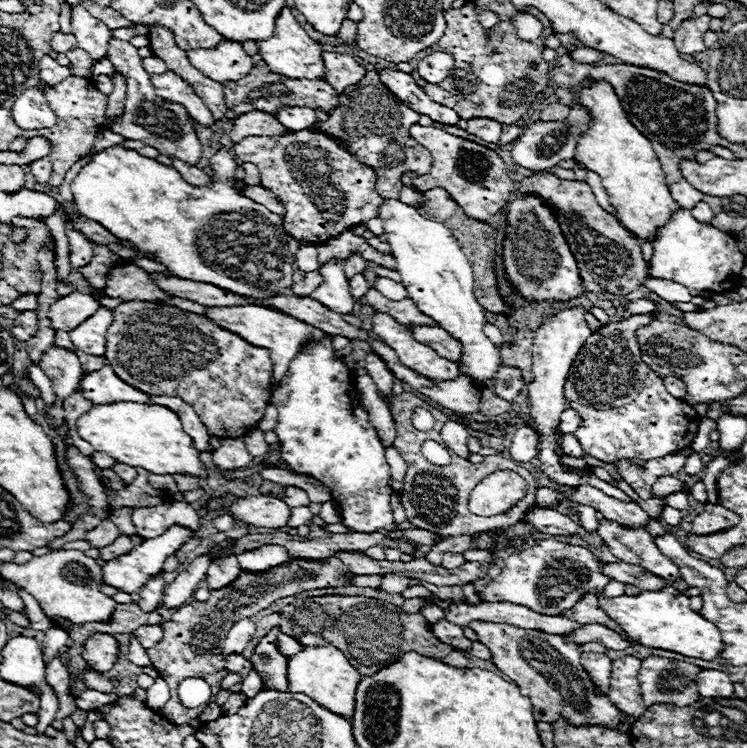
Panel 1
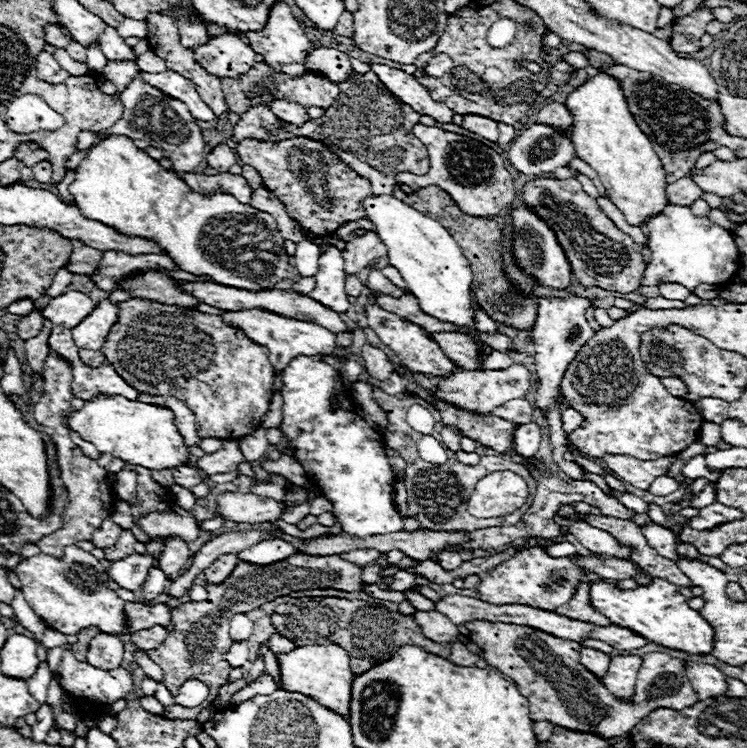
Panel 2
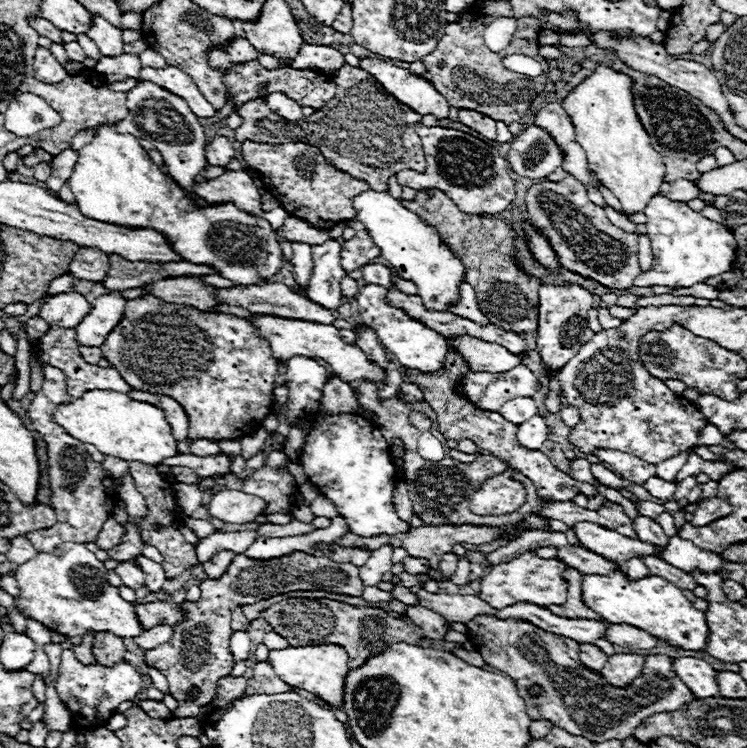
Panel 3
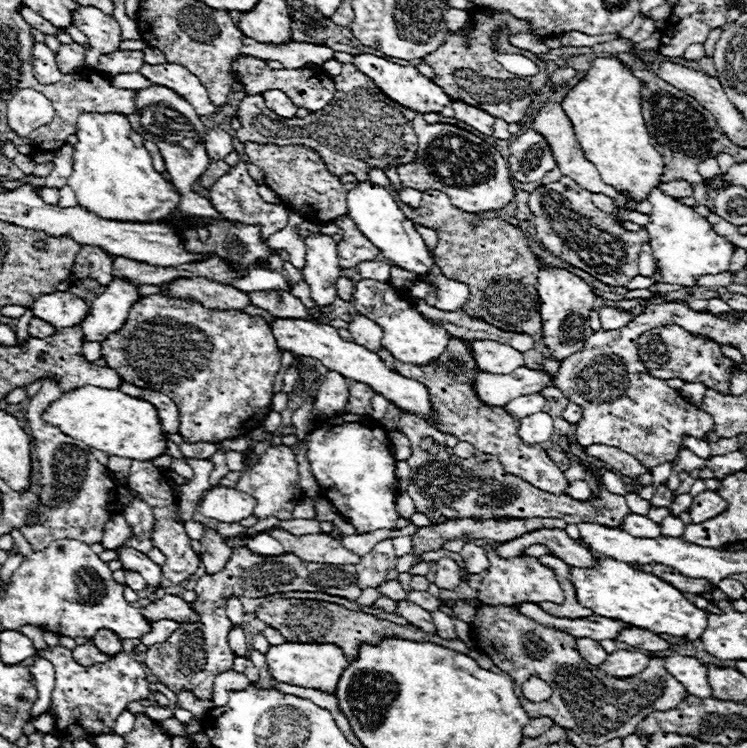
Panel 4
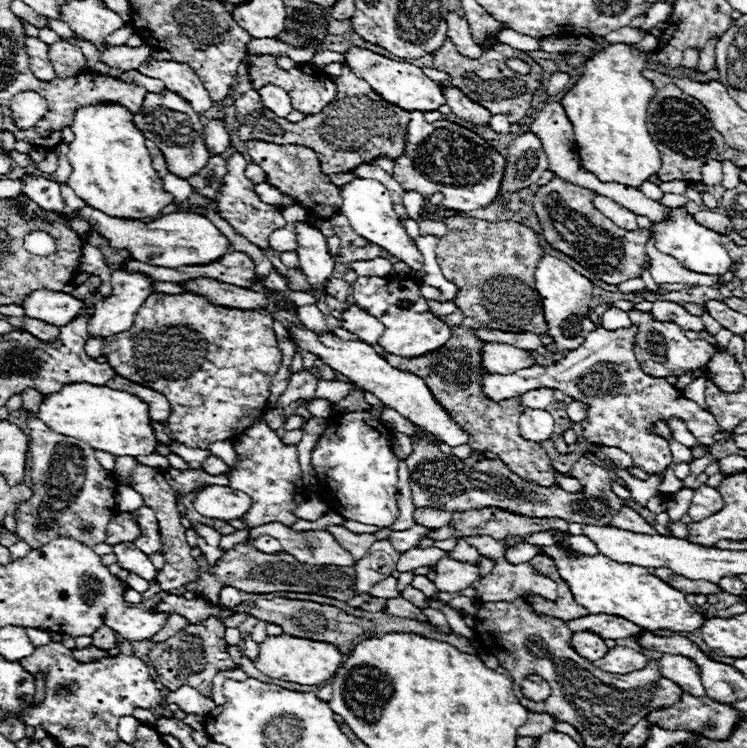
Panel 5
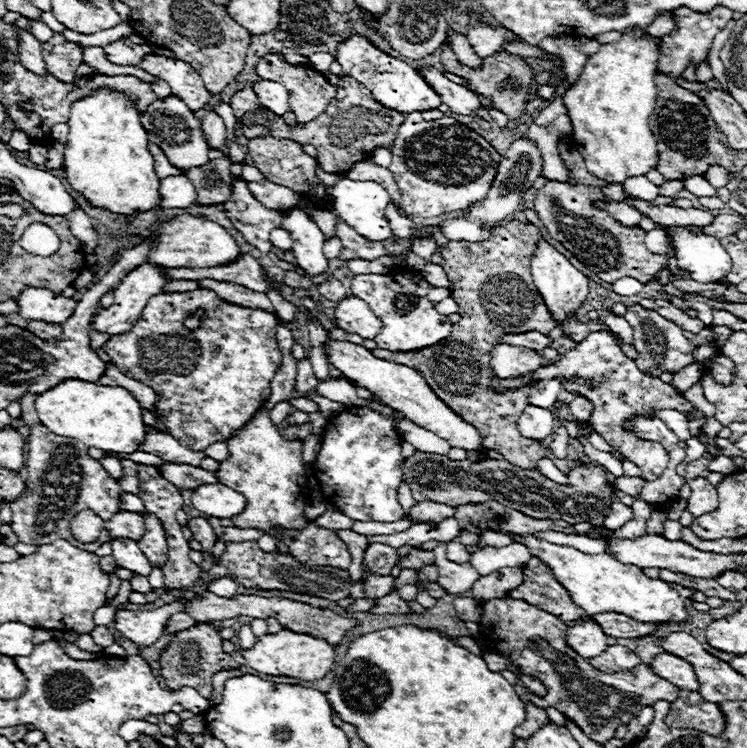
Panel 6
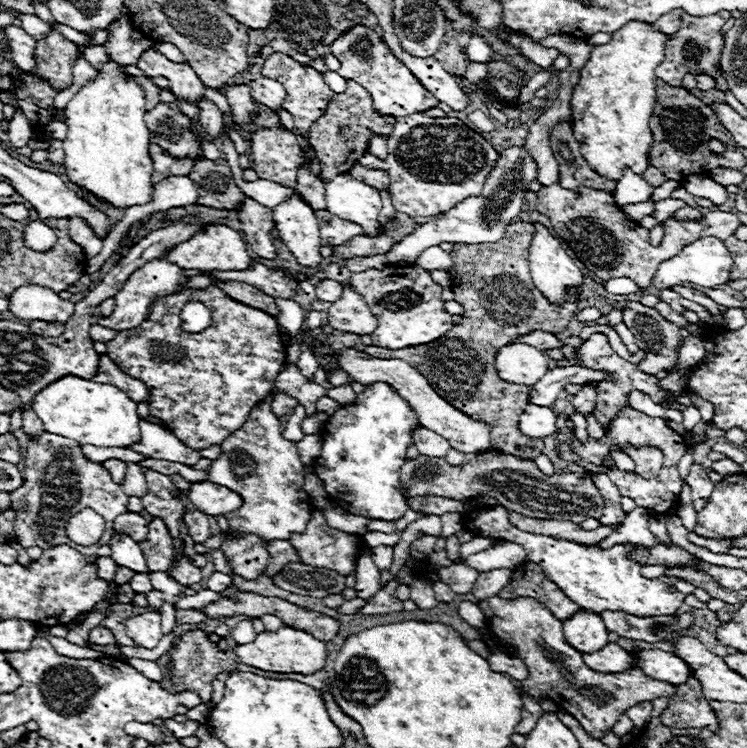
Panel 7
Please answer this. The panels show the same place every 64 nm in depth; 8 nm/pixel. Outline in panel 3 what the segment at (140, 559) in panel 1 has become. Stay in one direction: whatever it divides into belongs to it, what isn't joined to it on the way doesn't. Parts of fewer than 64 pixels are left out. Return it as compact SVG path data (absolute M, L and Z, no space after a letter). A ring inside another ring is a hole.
M126 560L126 562L120 562L114 572L122 578L122 584L132 588L132 590L138 590L142 588L142 578L144 578L144 572L138 568L138 564L134 560Z

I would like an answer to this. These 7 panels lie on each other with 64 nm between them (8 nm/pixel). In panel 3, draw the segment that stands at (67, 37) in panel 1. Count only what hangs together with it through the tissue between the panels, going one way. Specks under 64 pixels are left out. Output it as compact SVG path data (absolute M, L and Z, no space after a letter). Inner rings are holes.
M36 18L36 20L32 20L32 26L36 28L36 32L40 32L40 36L46 36L48 40L52 40L52 42L56 42L56 44L64 44L62 42L62 32L54 26L54 24L50 24L48 20L44 20L44 18Z

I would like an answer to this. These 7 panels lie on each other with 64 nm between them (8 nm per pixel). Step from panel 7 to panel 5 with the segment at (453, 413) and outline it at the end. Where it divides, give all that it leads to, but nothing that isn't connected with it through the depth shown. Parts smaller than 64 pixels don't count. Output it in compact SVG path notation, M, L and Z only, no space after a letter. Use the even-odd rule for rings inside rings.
M304 324L302 326L292 326L290 330L290 338L296 344L298 350L304 352L312 352L314 356L318 356L326 366L330 366L332 370L344 374L350 382L362 386L364 390L376 394L388 408L394 408L396 412L400 412L404 418L412 420L416 426L422 427L430 433L438 435L448 446L458 446L458 444L468 444L470 435L464 432L456 423L452 422L448 413L434 400L432 392L428 390L428 386L424 384L422 378L418 378L412 372L402 372L394 366L390 366L382 356L378 356L374 352L372 346L360 342L360 340L340 340L338 336L334 336L332 332L322 332L322 334L314 334L312 330L308 330Z

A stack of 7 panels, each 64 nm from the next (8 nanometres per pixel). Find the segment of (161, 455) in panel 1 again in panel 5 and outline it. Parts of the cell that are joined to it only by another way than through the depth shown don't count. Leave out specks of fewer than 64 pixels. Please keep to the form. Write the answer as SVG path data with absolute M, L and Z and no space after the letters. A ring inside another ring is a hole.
M68 384L60 392L50 394L40 402L38 418L54 432L78 438L94 450L104 450L114 456L148 456L158 448L158 438L150 424L150 410L144 400L134 394L120 392L108 386Z

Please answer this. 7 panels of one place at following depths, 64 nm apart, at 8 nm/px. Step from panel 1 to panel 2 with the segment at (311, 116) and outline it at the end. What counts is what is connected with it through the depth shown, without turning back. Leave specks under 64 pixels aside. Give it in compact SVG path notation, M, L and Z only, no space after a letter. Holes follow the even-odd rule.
M274 100L272 102L272 112L276 116L280 116L280 120L284 120L288 124L294 124L294 126L302 126L304 122L310 120L306 108L302 108L300 104L286 102L286 100Z

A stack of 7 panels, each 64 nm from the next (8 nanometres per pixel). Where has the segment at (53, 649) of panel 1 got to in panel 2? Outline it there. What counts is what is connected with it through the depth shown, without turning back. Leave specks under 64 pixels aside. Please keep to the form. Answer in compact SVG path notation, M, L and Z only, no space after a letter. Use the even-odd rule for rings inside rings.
M47 628L44 632L42 643L46 650L49 650L55 647L60 647L67 643L66 635L54 629ZM48 662L40 664L36 674L27 681L27 687L32 696L40 703L46 702L47 690L51 680L51 673Z

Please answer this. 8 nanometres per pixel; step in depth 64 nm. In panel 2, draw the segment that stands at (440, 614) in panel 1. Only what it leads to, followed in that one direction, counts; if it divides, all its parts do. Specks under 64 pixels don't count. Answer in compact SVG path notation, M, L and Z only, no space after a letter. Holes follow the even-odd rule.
M406 592L406 600L410 600L410 604L414 604L414 608L416 608L416 610L420 610L420 612L436 610L436 608L434 608L434 602L432 602L432 600L428 600L428 598L424 598L424 596L420 596L420 594Z

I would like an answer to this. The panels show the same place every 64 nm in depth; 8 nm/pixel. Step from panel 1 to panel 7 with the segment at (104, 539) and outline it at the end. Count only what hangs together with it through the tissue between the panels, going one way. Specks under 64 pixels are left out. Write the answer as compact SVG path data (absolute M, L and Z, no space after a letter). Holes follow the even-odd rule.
M132 512L118 516L114 520L114 526L112 528L114 528L114 532L124 532L124 534L132 536L132 540L136 540L136 542L144 540L146 534L148 534L146 520L140 514L132 514Z

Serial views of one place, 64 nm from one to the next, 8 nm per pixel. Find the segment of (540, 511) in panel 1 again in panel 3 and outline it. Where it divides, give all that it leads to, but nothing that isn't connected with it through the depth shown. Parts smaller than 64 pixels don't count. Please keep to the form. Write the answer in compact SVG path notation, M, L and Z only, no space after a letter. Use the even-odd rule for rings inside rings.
M578 522L572 528L578 536L578 542L586 550L592 550L592 552L596 552L608 560L626 562L626 560L638 558L642 554L658 554L650 544L646 544L642 540L630 540L630 538L620 536L618 532L606 530L598 524Z

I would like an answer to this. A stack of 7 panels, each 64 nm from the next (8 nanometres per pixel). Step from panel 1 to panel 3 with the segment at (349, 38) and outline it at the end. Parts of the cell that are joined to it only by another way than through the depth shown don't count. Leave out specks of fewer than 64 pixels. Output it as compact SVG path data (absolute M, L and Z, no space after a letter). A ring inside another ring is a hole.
M348 4L342 8L340 16L336 16L336 20L334 20L332 26L334 26L338 32L342 32L342 34L350 34L350 28L352 28L352 10L350 10Z

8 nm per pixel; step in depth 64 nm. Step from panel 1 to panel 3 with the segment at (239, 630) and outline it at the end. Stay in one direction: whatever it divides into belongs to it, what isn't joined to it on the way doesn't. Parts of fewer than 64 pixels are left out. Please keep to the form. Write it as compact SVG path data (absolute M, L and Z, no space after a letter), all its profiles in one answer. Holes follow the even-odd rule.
M236 608L236 612L232 614L232 624L230 624L230 626L232 626L234 632L238 632L238 630L240 630L240 632L246 632L246 630L250 628L250 620L242 614L240 608Z

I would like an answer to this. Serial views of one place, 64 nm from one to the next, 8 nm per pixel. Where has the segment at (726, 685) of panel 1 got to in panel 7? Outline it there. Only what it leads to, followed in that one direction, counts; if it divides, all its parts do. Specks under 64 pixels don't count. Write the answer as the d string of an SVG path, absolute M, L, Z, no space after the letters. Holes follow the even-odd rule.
M644 650L640 654L634 654L634 658L636 658L634 666L640 666L644 670L644 674L648 674L656 680L670 682L674 686L686 684L688 678L692 676L690 666L672 652Z

